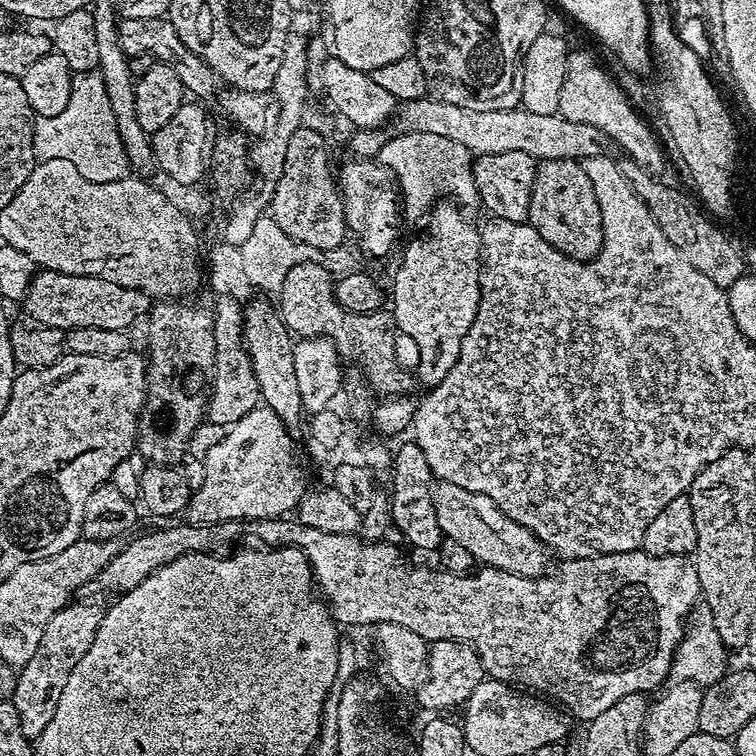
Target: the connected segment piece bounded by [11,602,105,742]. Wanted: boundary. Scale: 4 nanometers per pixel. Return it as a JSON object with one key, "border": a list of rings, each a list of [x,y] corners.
{"border":[[[70,602],[62,610],[46,622],[46,631],[38,642],[38,650],[34,650],[34,658],[19,669],[16,685],[12,691],[12,705],[18,710],[18,726],[29,742],[34,742],[46,730],[50,718],[54,718],[54,709],[58,707],[58,698],[62,698],[62,689],[66,687],[66,678],[82,662],[86,650],[94,642],[94,634],[98,634],[98,626],[105,614],[103,607],[96,604],[76,604]]]}

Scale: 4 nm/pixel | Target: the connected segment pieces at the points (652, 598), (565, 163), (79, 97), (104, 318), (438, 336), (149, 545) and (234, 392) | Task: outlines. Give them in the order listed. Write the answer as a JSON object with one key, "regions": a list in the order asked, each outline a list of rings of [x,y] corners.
{"regions":[[[[277,518],[275,520],[253,520],[250,528],[257,536],[259,543],[264,546],[295,546],[303,550],[312,567],[312,578],[316,581],[319,595],[328,606],[332,619],[337,625],[344,624],[397,624],[406,626],[414,634],[422,634],[426,641],[434,640],[457,640],[466,642],[478,654],[485,673],[493,680],[501,680],[504,684],[511,684],[520,690],[527,690],[532,694],[539,694],[549,701],[555,702],[559,707],[567,710],[573,717],[576,716],[581,722],[587,722],[598,718],[602,710],[607,710],[618,702],[618,698],[626,698],[626,694],[651,693],[651,688],[658,684],[663,685],[669,677],[672,668],[672,655],[684,636],[686,621],[689,619],[688,611],[701,599],[700,583],[696,573],[695,563],[691,559],[682,556],[651,556],[643,550],[623,552],[622,554],[606,554],[605,556],[591,556],[581,560],[564,560],[556,569],[545,571],[543,576],[523,576],[522,574],[510,574],[497,568],[477,567],[474,574],[454,574],[432,568],[408,568],[408,560],[395,548],[384,540],[365,543],[356,534],[346,533],[325,534],[323,530],[314,530],[310,526],[300,523],[295,518]]],[[[550,158],[537,163],[527,223],[543,243],[552,247],[553,253],[561,252],[572,259],[569,261],[591,262],[598,255],[603,238],[602,213],[581,161]]],[[[99,71],[78,72],[72,77],[70,100],[62,114],[53,117],[39,118],[32,125],[32,145],[37,161],[50,158],[66,158],[78,169],[78,174],[90,182],[118,182],[129,175],[130,162],[126,158],[126,150],[122,146],[122,138],[118,134],[118,126],[114,122],[114,110],[110,110],[110,98],[106,96],[106,86]]],[[[40,270],[29,282],[22,305],[28,311],[27,319],[42,326],[65,330],[78,326],[99,326],[101,330],[128,330],[135,320],[143,321],[147,317],[150,298],[142,290],[134,290],[130,286],[118,286],[118,282],[106,282],[106,278],[101,276],[75,276]]],[[[448,202],[435,205],[428,233],[405,246],[400,269],[392,280],[392,292],[390,288],[390,315],[397,333],[412,339],[416,347],[414,376],[428,390],[436,388],[458,362],[462,342],[478,314],[480,229],[459,211],[463,212]]],[[[227,520],[221,524],[190,524],[187,522],[172,522],[169,528],[156,528],[136,536],[129,544],[125,543],[120,553],[100,571],[98,584],[101,584],[111,594],[123,594],[134,590],[150,574],[154,574],[163,564],[174,562],[174,558],[182,558],[182,554],[191,552],[210,552],[224,554],[233,547],[232,543],[243,534],[245,525],[239,520]]],[[[219,296],[215,297],[216,309],[211,309],[212,333],[216,343],[216,369],[212,372],[212,382],[210,385],[210,395],[208,397],[208,407],[206,416],[209,421],[231,426],[238,422],[250,410],[254,410],[261,403],[260,387],[258,378],[254,378],[254,366],[250,362],[248,352],[244,348],[244,310],[241,301],[234,297]]]]}

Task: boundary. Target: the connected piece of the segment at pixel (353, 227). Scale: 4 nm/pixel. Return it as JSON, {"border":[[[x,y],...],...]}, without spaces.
{"border":[[[348,158],[344,169],[339,169],[338,183],[344,199],[344,222],[347,231],[356,235],[357,246],[372,260],[390,255],[396,244],[396,204],[398,208],[392,173],[375,159]]]}

